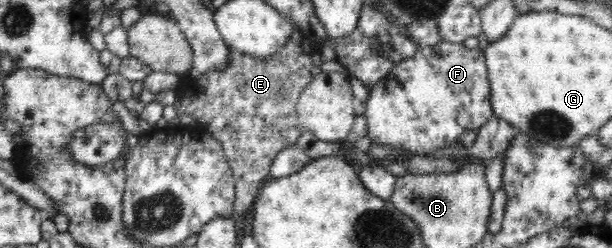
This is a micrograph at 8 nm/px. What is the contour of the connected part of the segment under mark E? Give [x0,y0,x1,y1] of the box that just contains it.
[174,39,317,218]

